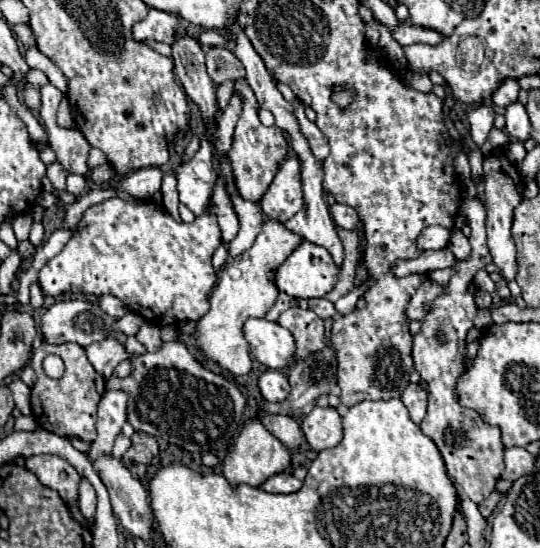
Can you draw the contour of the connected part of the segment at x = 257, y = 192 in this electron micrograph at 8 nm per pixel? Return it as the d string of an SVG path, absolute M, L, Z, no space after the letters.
M238 80L236 82L236 90L242 94L244 98L244 106L242 106L242 114L238 118L236 124L236 132L234 132L234 144L230 148L230 164L234 168L234 178L236 178L236 188L238 194L244 200L250 202L260 202L260 198L264 196L266 188L270 186L272 178L276 176L286 152L288 152L288 144L284 138L284 132L278 126L270 126L266 128L260 120L258 120L258 102L256 96L252 92L252 88L248 86L246 80Z

